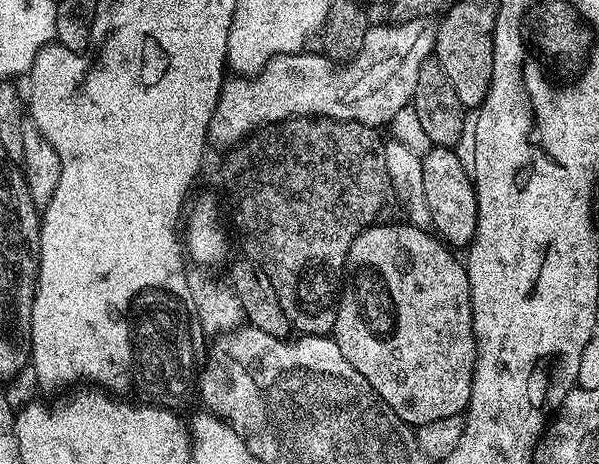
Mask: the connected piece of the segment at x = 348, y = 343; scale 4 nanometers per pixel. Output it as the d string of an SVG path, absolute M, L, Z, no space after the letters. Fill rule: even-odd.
M376 223L371 225L353 241L353 247L349 249L345 280L339 294L339 304L335 311L335 327L333 336L337 347L341 347L341 355L369 379L369 387L377 391L382 399L402 421L409 426L418 427L425 423L434 423L437 419L449 419L449 415L457 415L466 410L471 392L473 391L473 371L475 370L475 332L471 322L471 296L469 295L469 275L467 266L459 261L454 252L439 240L434 232L426 228L410 223L404 225L383 225Z

